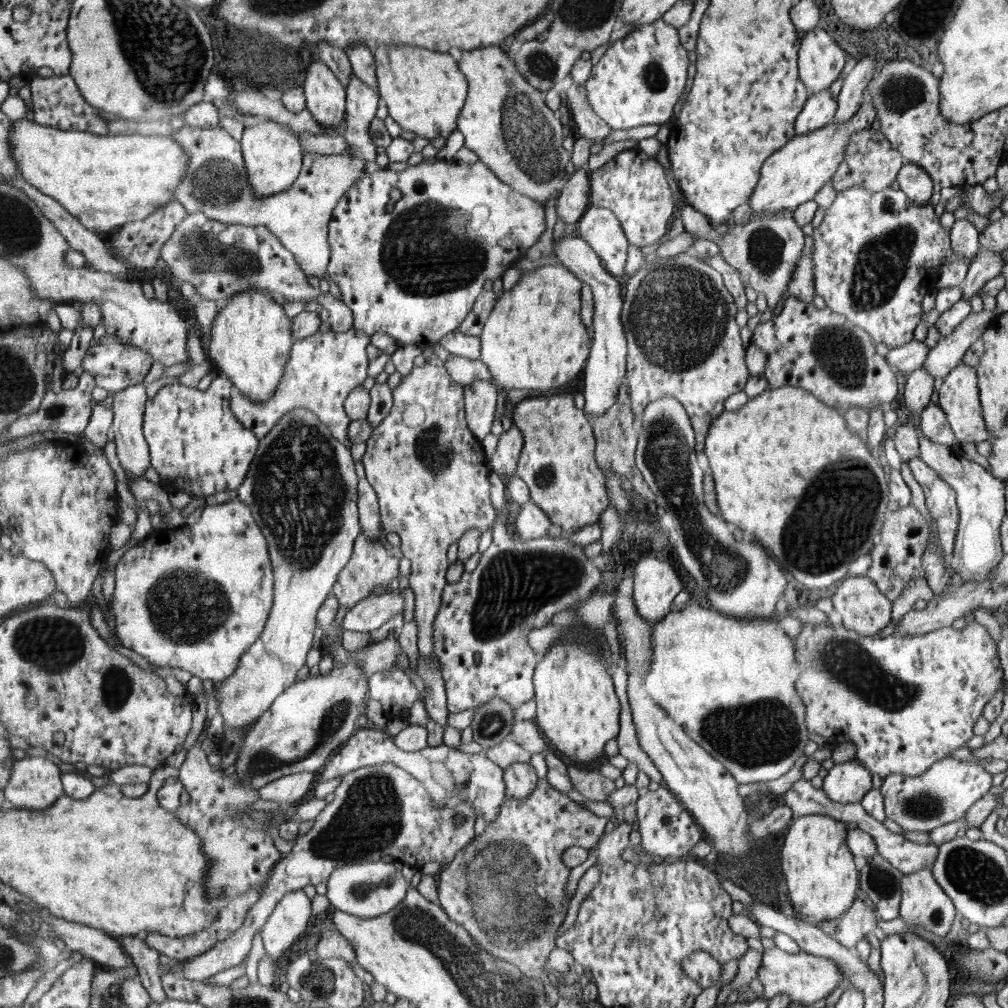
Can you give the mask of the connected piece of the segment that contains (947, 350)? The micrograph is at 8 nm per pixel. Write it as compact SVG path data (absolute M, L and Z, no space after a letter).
M983 309L981 312L978 312L978 314L971 313L951 334L941 338L934 347L930 348L930 353L928 353L924 365L920 368L926 370L926 372L930 373L935 379L944 378L948 373L952 372L954 368L959 366L962 357L964 357L966 351L968 351L968 347L978 341L978 339L982 337L982 334L986 333L986 330L990 328L991 324L999 316L996 309Z

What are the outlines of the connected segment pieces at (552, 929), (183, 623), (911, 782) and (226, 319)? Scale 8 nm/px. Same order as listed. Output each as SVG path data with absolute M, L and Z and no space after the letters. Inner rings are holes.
M542 777L528 798L505 798L496 819L486 825L484 833L445 864L438 876L437 903L450 919L469 931L478 945L500 959L515 962L526 975L540 979L546 974L548 956L557 947L558 928L566 918L569 905L564 888L571 868L562 855L571 847L592 849L604 826L606 818L592 814L570 800L566 793L554 790L546 777Z
M236 498L226 503L219 502L217 505L207 505L198 522L193 526L187 524L181 527L169 529L164 526L153 529L152 532L140 541L135 547L126 551L115 564L116 580L115 589L111 598L111 612L115 614L115 634L121 644L130 650L146 657L153 665L162 668L181 669L185 671L185 677L198 676L202 680L212 680L213 686L217 686L225 678L232 676L245 652L258 640L265 630L266 621L273 608L273 595L276 593L276 576L273 575L273 563L269 555L269 543L265 533L258 526L256 517L246 503Z
M944 757L934 762L922 776L910 778L902 774L890 774L882 780L886 818L892 819L906 831L930 832L933 829L955 822L966 815L980 798L992 788L992 774L978 763L970 760Z
M246 290L242 294L236 294L221 304L220 312L214 320L212 326L211 342L207 346L208 359L212 366L233 382L233 387L245 394L251 401L268 401L276 392L281 378L285 376L285 370L289 362L290 348L292 346L292 336L290 334L290 320L284 312L284 308L271 298L270 295L263 294L258 290Z

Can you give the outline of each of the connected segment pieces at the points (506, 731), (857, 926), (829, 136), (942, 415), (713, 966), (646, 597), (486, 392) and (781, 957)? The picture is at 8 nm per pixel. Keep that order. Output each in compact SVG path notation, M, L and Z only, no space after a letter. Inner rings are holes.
M494 696L475 710L471 722L473 740L488 750L510 738L515 721L515 709L511 704Z
M856 898L850 910L840 918L836 934L832 934L832 938L854 951L856 942L866 934L871 934L877 927L876 924L878 924L878 914L875 904L870 901L868 906L864 900Z
M850 121L843 122L841 125L838 123L828 123L818 130L803 135L794 135L784 146L784 148L778 150L776 153L770 155L765 164L761 168L761 178L758 181L757 188L753 192L753 196L750 197L748 204L752 208L752 217L759 215L760 213L779 213L779 210L794 211L800 204L812 200L816 193L827 182L831 182L831 178L838 170L839 164L844 158L844 153L847 149L850 137L855 132L852 129Z
M930 402L920 414L922 436L926 436L932 442L948 445L953 450L958 448L960 442L955 438L946 420L946 413L940 405Z
M703 950L690 953L682 962L686 975L700 983L702 990L714 986L722 976L722 963L713 954Z
M644 558L634 569L633 599L638 614L648 621L660 621L670 612L670 602L682 590L674 568L658 558Z
M492 380L465 385L466 418L470 430L482 440L491 432L499 390Z
M778 947L766 949L761 964L757 978L764 984L764 998L768 1000L780 993L788 995L792 1001L796 1000L810 1007L817 1000L832 993L843 979L841 970L831 958L822 958L802 951L788 954Z

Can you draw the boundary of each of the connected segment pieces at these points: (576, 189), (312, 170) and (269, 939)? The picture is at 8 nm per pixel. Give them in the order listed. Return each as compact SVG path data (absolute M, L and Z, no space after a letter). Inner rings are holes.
M586 163L580 169L573 169L570 180L563 186L557 200L557 218L568 227L576 227L580 217L589 207L591 195L590 170Z
M185 124L179 130L172 131L172 135L189 155L188 169L185 170L184 180L180 182L175 197L189 214L202 212L206 218L230 225L267 226L289 251L293 251L296 261L306 274L324 279L332 256L332 246L328 236L333 210L337 208L337 202L346 196L347 192L365 175L367 161L348 154L304 153L301 176L293 185L273 196L257 198L249 183L248 170L244 163L244 151L240 150L240 142L236 142L225 129L221 127L198 128L192 124L190 126Z
M302 889L286 893L261 928L266 957L277 960L303 934L312 917L312 902Z

